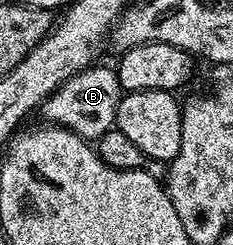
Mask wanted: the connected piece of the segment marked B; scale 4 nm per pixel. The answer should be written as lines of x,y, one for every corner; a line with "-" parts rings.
91,65
85,67
80,73
64,81
40,105
40,114
50,125
67,127
75,131
78,136
87,141
101,140
115,126
114,118
118,112
118,102
124,94
118,72
113,66
98,67

